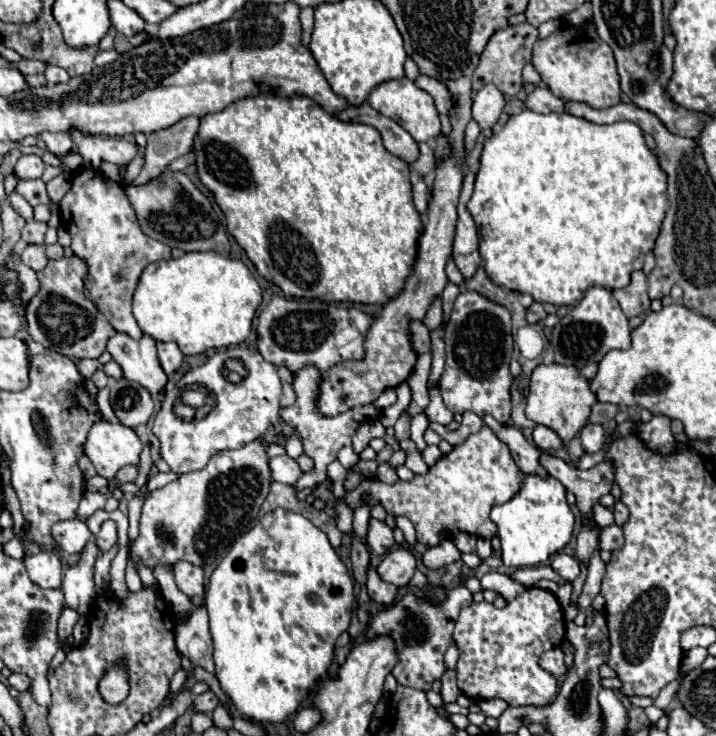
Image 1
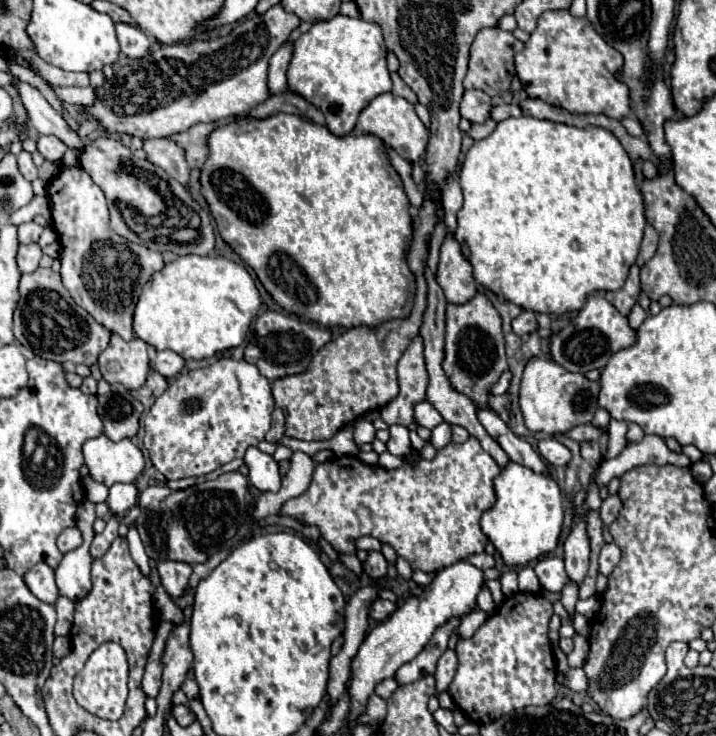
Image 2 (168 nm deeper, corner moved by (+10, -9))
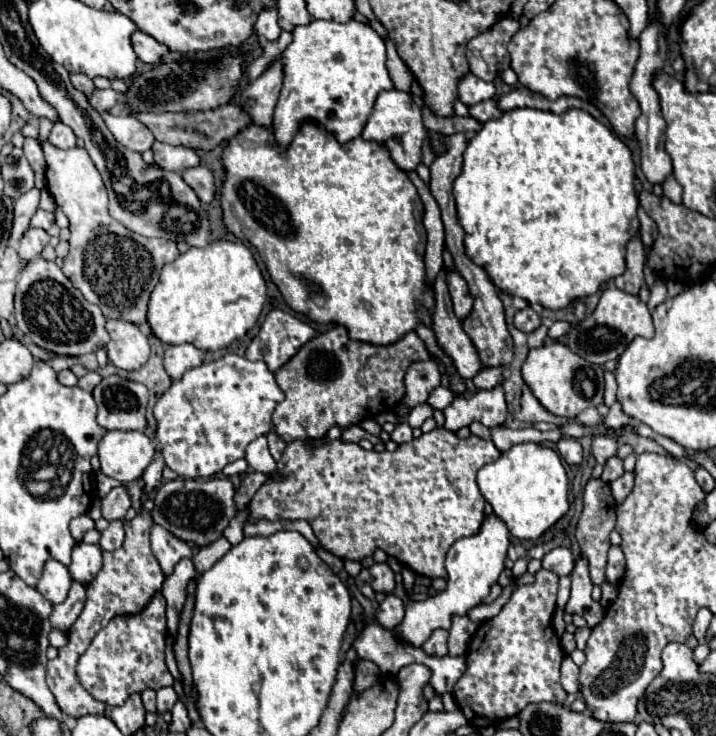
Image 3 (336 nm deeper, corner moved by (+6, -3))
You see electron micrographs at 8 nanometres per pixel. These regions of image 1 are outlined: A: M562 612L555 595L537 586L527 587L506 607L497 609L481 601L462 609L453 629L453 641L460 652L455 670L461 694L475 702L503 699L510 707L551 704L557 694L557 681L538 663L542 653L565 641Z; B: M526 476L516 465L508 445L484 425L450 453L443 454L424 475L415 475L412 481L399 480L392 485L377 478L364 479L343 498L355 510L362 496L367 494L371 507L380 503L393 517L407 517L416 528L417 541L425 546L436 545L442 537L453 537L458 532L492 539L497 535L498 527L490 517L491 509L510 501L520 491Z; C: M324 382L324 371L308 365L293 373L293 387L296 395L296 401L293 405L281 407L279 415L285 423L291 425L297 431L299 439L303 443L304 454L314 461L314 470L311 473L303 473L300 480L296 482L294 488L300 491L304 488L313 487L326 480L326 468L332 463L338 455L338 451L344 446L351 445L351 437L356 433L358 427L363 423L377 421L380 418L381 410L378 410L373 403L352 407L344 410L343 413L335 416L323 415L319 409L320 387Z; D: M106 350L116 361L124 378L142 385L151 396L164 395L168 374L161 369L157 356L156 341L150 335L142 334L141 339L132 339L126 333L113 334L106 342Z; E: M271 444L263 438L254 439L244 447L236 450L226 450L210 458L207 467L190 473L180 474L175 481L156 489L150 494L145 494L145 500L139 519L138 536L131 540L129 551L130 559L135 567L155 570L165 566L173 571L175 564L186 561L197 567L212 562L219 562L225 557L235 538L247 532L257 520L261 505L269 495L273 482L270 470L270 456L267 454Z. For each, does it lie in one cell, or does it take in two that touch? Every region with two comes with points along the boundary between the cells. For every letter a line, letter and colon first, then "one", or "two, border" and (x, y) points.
A: one
B: one
C: one
D: one
E: one

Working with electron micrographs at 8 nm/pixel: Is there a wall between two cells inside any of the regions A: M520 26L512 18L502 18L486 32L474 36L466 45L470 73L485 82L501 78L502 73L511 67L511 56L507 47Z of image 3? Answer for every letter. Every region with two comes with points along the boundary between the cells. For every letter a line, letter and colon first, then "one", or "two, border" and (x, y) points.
A: one

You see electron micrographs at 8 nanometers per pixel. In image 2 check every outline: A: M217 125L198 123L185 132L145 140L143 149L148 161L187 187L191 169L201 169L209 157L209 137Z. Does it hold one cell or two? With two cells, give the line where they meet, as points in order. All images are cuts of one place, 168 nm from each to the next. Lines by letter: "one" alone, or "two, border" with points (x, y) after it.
A: two, border (166, 138), (172, 140), (182, 150), (190, 169)

